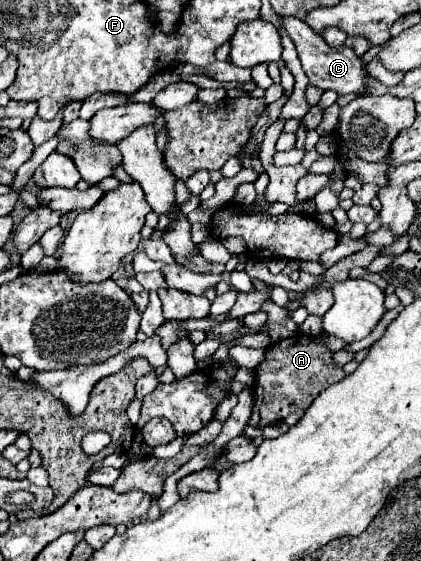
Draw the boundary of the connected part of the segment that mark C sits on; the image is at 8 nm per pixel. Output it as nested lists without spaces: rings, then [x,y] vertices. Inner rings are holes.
[[[279,16],[281,20],[281,28],[289,34],[289,38],[295,42],[297,52],[299,52],[299,60],[303,64],[303,70],[309,78],[311,86],[317,86],[321,90],[335,90],[337,94],[347,94],[347,92],[363,92],[365,90],[365,66],[361,64],[359,56],[353,52],[353,48],[347,46],[339,46],[339,48],[331,48],[325,44],[325,40],[313,32],[303,20],[295,18],[295,16]]]

